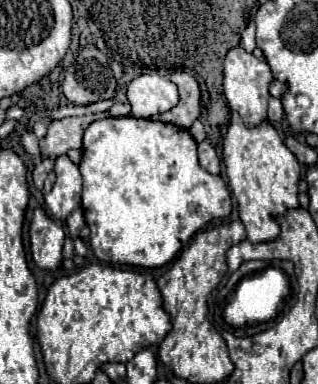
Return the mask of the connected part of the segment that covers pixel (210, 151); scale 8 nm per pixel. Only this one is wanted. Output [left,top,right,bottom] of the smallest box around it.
[199,141,221,175]

